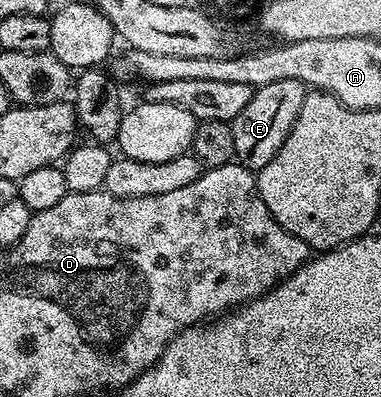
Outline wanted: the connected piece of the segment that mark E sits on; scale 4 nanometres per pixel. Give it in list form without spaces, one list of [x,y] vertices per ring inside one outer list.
[[[299,79],[271,81],[256,87],[249,98],[249,106],[245,106],[245,110],[241,110],[241,114],[237,114],[237,118],[229,124],[229,144],[234,159],[252,170],[266,166],[275,157],[277,150],[281,150],[307,94],[308,89]]]

